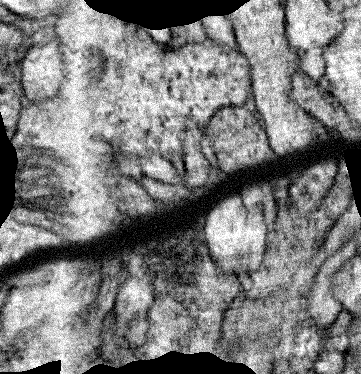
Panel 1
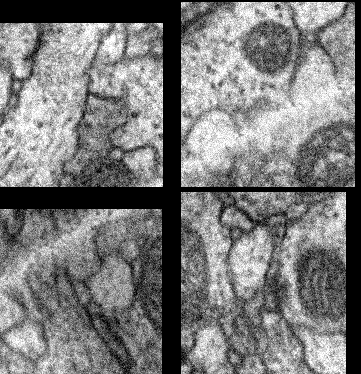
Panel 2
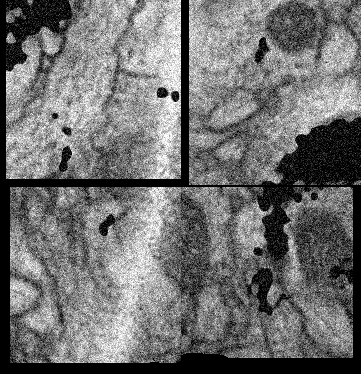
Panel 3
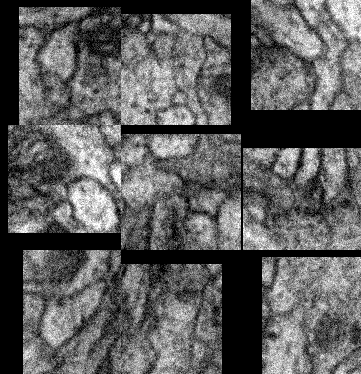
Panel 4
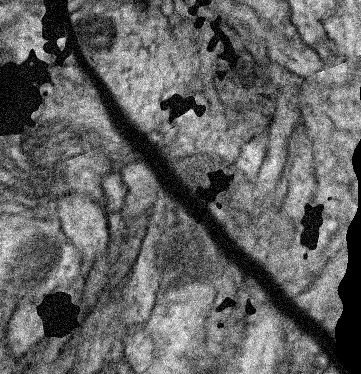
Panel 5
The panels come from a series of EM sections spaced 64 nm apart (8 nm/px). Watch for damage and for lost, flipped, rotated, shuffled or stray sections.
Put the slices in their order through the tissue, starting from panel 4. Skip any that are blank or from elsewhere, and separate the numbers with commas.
4, 5, 1, 3, 2

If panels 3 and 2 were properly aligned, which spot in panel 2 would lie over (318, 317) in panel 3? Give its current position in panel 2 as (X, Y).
(317, 346)

